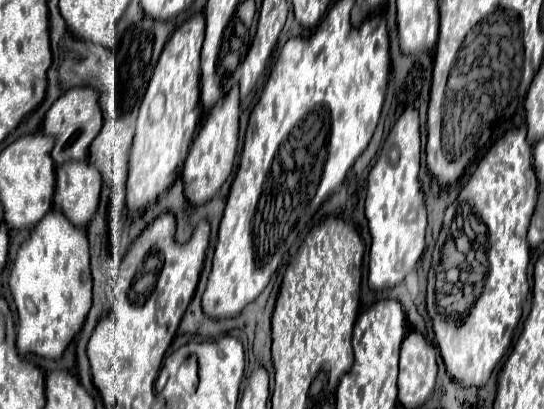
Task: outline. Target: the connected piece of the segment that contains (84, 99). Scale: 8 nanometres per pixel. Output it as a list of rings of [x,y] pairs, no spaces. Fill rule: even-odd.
[[[73,87],[67,93],[63,93],[53,107],[47,111],[43,121],[43,133],[55,137],[55,147],[51,151],[51,157],[55,165],[63,165],[67,161],[85,161],[91,141],[101,131],[103,117],[99,107],[99,95],[89,87]]]

